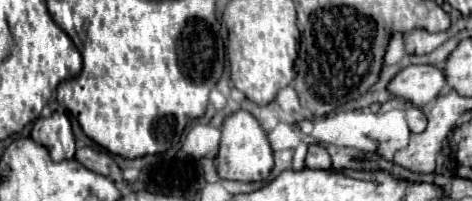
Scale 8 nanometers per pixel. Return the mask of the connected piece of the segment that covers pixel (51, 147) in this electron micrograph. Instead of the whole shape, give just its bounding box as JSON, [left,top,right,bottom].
[31,113,75,161]

